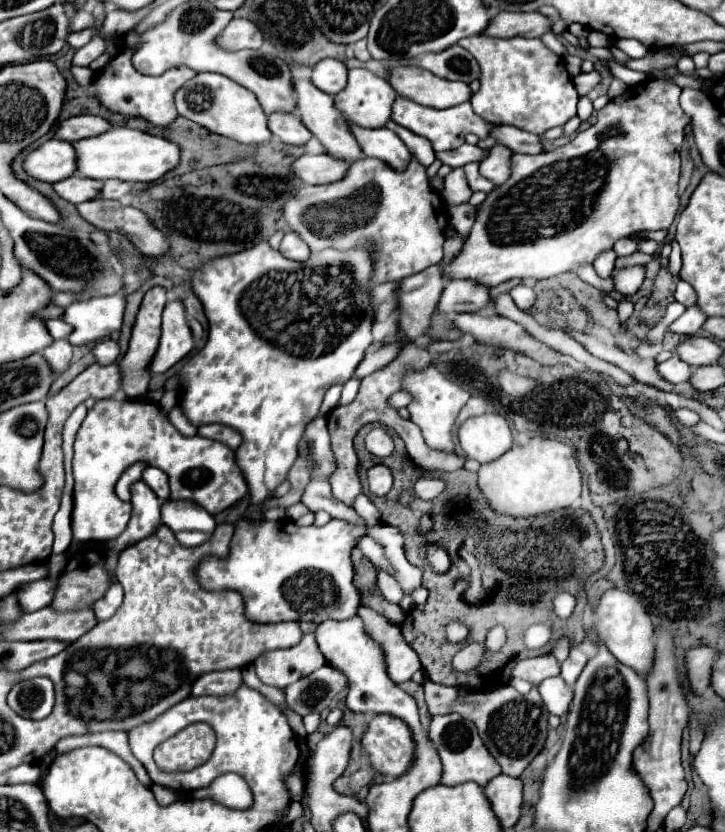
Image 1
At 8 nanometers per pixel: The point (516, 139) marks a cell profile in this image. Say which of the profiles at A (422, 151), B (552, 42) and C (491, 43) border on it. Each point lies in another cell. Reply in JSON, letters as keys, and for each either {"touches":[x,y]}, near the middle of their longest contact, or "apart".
{"A":"apart","B":"apart","C":{"touches":[520,128]}}

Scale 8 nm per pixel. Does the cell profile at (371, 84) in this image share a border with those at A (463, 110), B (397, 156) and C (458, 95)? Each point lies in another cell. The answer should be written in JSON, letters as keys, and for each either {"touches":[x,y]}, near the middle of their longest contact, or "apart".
{"A":{"touches":[391,106]},"B":{"touches":[363,126]},"C":{"touches":[392,88]}}

